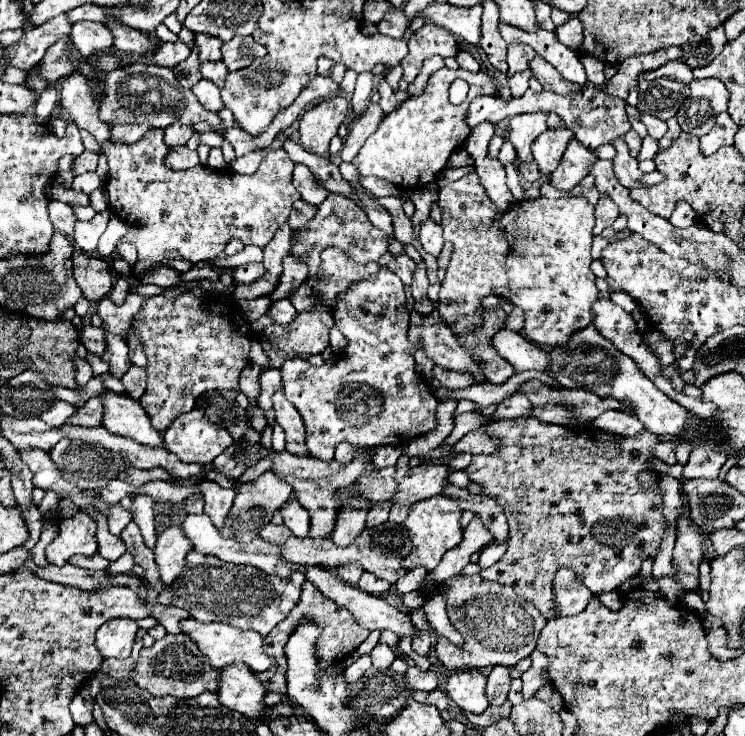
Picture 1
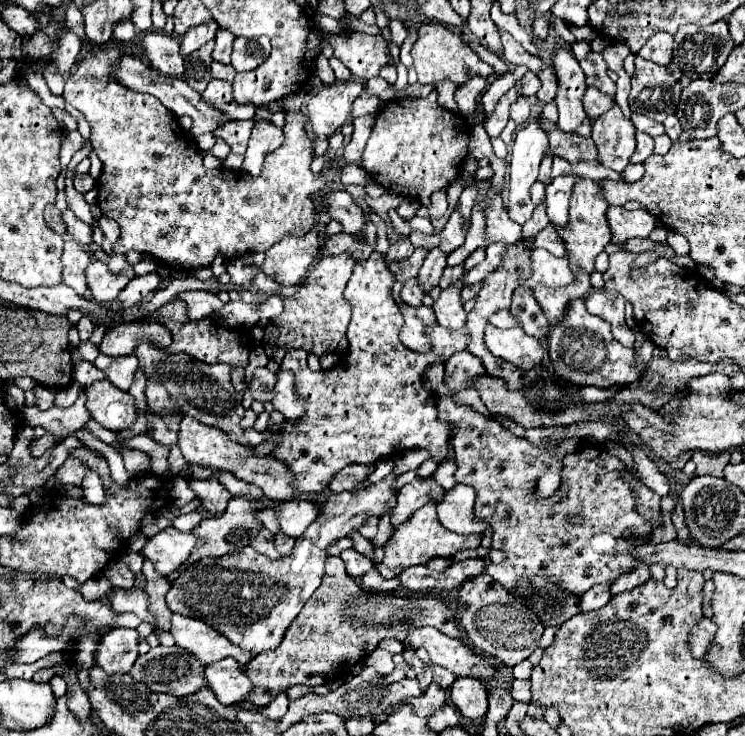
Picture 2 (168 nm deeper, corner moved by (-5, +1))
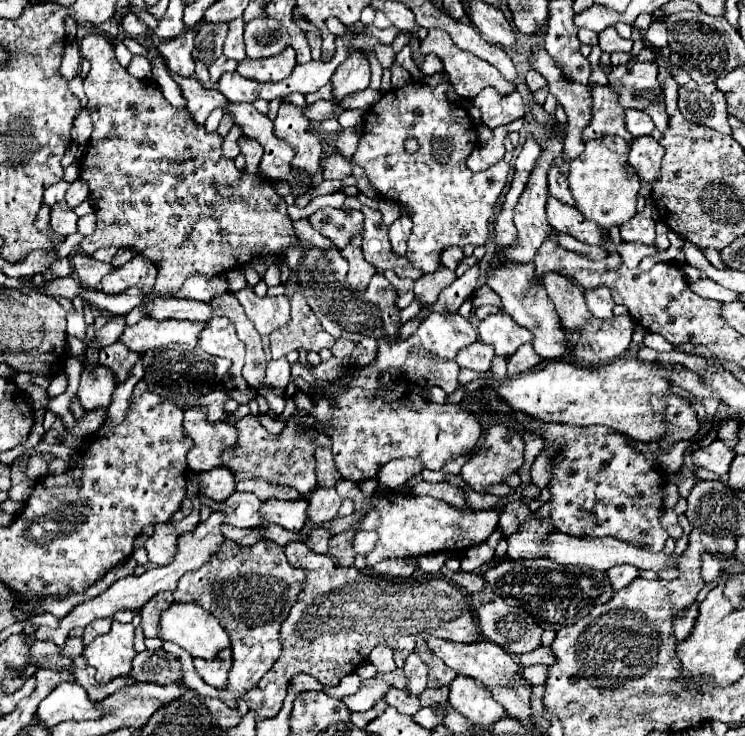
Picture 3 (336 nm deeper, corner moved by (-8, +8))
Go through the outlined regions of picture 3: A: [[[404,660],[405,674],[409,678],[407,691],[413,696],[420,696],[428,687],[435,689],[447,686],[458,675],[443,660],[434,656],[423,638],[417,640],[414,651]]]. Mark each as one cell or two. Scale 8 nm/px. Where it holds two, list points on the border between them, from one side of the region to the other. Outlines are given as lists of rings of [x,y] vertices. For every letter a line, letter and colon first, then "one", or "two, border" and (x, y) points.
A: two, border (414, 651), (428, 670), (427, 687)

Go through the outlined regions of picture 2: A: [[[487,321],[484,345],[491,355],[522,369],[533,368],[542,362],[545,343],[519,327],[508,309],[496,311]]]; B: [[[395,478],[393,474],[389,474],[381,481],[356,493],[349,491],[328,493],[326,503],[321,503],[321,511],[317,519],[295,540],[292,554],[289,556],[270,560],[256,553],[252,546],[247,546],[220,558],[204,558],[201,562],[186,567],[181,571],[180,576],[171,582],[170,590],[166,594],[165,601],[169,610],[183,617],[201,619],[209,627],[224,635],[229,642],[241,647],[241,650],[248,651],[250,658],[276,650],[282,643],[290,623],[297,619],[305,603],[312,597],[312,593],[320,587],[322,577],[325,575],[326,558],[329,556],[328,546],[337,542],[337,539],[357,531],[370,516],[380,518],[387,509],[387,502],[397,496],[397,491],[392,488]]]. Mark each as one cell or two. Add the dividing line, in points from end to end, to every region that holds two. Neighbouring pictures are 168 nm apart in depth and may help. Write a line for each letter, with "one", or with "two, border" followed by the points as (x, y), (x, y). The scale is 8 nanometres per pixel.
A: two, border (488, 324), (494, 324), (500, 328), (518, 325)
B: one

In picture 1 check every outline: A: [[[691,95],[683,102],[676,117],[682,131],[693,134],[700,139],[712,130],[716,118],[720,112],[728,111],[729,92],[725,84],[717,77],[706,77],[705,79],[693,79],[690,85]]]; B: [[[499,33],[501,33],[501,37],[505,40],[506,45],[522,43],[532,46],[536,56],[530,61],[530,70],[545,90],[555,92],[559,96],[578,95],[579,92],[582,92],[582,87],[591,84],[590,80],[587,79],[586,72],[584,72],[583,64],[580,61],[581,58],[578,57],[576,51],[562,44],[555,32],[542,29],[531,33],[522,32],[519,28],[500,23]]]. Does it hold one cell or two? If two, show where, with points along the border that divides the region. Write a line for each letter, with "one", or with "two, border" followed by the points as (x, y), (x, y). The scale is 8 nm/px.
A: one
B: two, border (536, 55), (540, 55), (567, 79), (575, 81), (582, 86)

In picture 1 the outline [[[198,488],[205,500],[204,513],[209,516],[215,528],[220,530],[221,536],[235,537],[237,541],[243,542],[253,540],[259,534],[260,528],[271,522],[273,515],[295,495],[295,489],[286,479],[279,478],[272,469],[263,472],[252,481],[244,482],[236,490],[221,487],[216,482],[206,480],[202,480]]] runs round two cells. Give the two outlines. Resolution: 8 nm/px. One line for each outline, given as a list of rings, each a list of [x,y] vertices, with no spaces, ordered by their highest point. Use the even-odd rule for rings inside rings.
[[[270,469],[263,472],[252,481],[244,482],[236,491],[235,501],[227,515],[225,526],[220,530],[221,536],[234,538],[237,541],[251,541],[260,532],[260,528],[271,522],[273,515],[280,511],[283,504],[294,498],[295,489],[288,484],[286,479],[279,478],[277,473]]]
[[[202,480],[198,488],[205,500],[204,513],[209,516],[217,530],[222,530],[233,506],[233,501],[235,501],[236,491],[206,480]]]

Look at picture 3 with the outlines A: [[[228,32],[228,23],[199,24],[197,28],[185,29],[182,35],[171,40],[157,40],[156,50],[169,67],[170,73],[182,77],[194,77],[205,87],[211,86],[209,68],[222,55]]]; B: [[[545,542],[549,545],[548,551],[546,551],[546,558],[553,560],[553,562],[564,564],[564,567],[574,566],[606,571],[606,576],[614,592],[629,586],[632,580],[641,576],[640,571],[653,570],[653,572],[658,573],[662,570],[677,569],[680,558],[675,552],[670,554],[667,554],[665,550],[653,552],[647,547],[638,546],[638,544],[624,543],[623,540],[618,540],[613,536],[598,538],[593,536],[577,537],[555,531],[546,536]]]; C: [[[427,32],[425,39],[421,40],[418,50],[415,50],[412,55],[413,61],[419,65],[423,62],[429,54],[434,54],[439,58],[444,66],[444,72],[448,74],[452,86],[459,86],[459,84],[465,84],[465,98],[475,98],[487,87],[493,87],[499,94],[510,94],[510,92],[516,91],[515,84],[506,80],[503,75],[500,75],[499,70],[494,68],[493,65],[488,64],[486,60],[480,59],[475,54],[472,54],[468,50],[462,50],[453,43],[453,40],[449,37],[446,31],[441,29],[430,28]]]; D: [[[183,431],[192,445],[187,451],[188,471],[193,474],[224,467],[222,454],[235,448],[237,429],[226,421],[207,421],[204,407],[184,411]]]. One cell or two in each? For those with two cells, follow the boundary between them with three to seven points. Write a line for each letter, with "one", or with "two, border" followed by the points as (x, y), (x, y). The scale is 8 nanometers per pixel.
A: two, border (196, 28), (191, 50), (194, 76)
B: two, border (605, 570), (620, 564), (634, 565), (640, 570)
C: one
D: one

